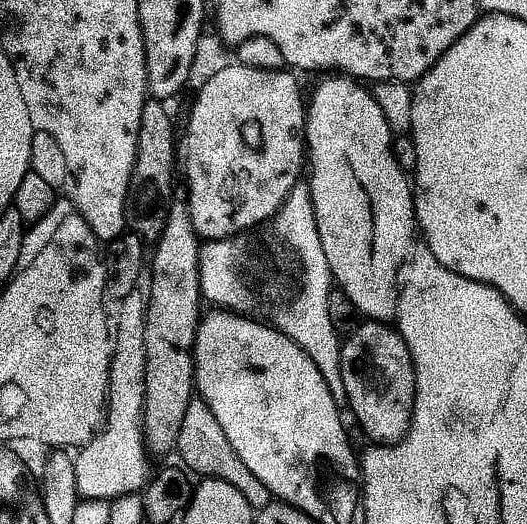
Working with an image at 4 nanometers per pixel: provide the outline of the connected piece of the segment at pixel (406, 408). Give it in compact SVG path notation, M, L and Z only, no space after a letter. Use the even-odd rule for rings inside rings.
M367 321L367 326L362 326L346 343L343 344L342 350L340 349L340 357L342 360L342 383L346 389L346 402L348 406L354 409L354 414L358 417L358 422L362 425L361 433L368 438L371 434L374 434L370 442L375 443L377 438L396 438L402 441L410 432L410 422L414 418L414 400L418 396L418 374L414 371L414 358L410 355L410 349L405 340L403 340L401 333L393 325L383 324L381 321ZM394 374L402 374L402 402L394 402L394 394L390 394L390 398L386 398L386 402L378 402L378 398L382 398L382 394L386 394L386 390L390 390L390 386L398 386L398 382L390 382L390 378L394 378Z

